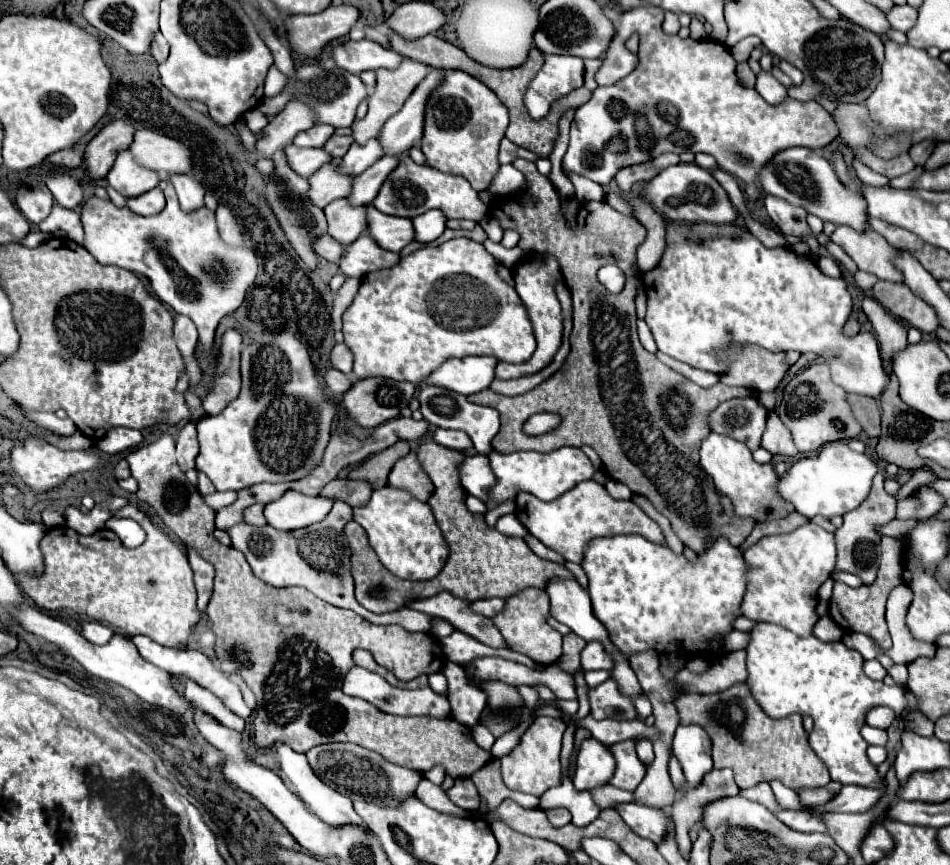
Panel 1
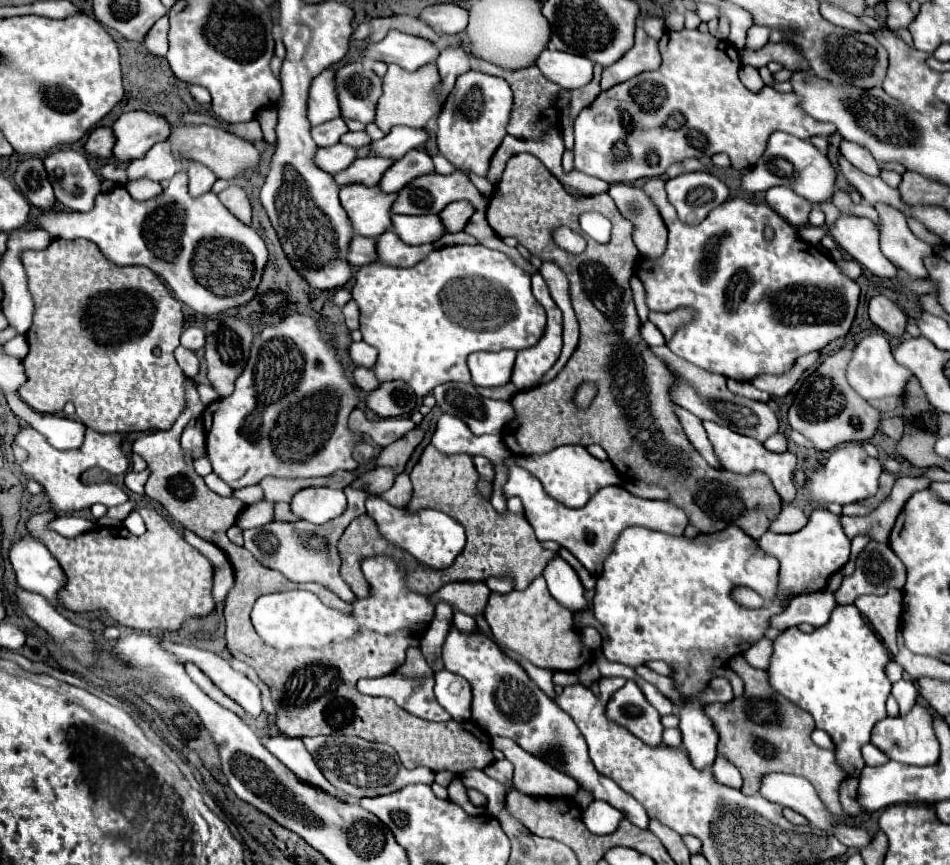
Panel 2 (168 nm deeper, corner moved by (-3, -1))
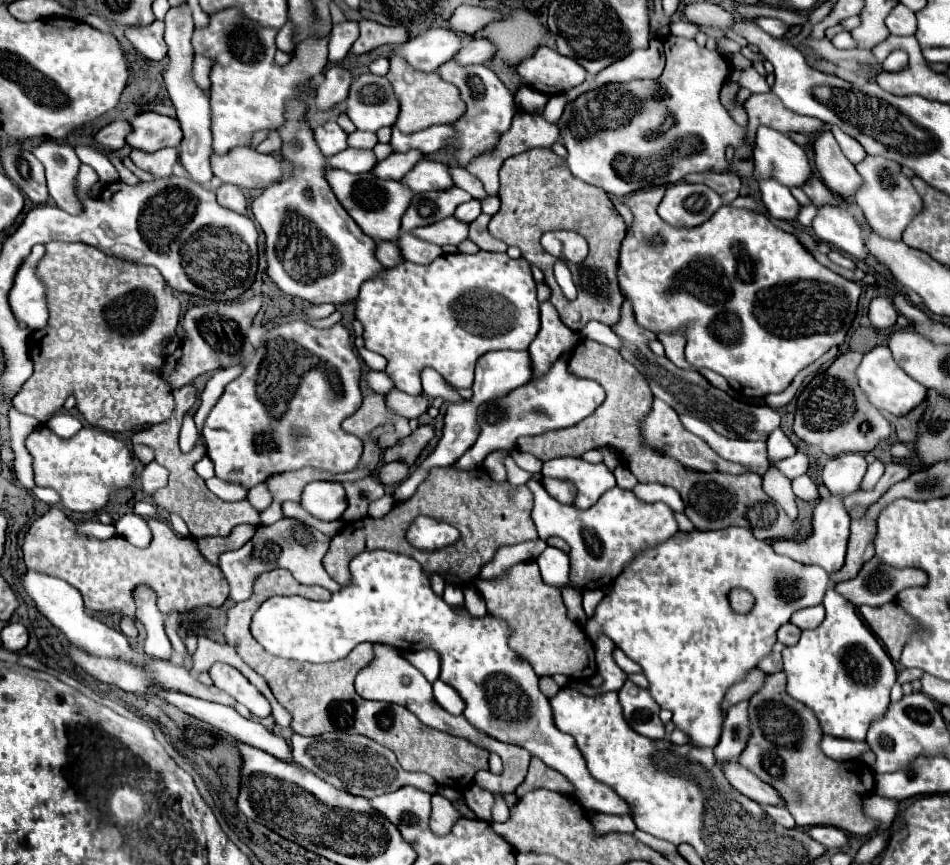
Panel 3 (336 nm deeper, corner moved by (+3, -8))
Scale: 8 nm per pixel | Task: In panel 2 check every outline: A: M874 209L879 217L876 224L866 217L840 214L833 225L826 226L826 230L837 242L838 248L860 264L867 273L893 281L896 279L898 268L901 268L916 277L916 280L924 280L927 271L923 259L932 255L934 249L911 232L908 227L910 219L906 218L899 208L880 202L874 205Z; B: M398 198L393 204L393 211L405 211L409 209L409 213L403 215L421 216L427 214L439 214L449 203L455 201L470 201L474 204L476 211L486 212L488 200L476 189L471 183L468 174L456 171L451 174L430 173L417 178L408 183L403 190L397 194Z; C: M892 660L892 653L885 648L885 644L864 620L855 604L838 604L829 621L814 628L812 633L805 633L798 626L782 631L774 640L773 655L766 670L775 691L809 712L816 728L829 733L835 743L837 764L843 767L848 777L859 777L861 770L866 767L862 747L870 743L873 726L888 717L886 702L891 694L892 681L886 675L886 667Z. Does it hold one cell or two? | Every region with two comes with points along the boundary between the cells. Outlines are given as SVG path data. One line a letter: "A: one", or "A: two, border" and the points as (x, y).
A: two, border (876, 224), (879, 248), (897, 268)
B: one
C: one

